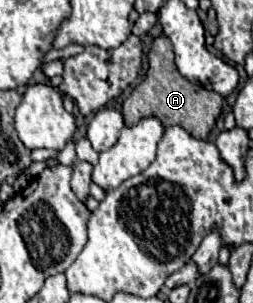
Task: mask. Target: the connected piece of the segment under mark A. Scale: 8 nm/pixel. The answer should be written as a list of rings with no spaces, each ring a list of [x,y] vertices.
[[[165,36],[155,38],[151,52],[149,52],[147,78],[123,102],[125,126],[133,126],[147,116],[155,116],[161,120],[163,128],[181,126],[193,138],[199,138],[199,140],[207,140],[217,118],[221,116],[221,110],[223,110],[223,98],[219,94],[205,90],[203,86],[195,86],[179,74],[175,62],[173,62],[173,46],[171,46],[169,38],[165,38]]]

